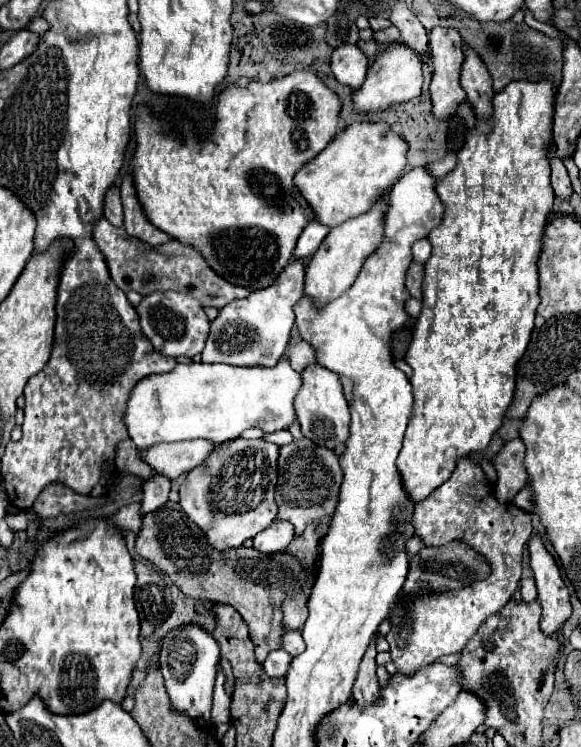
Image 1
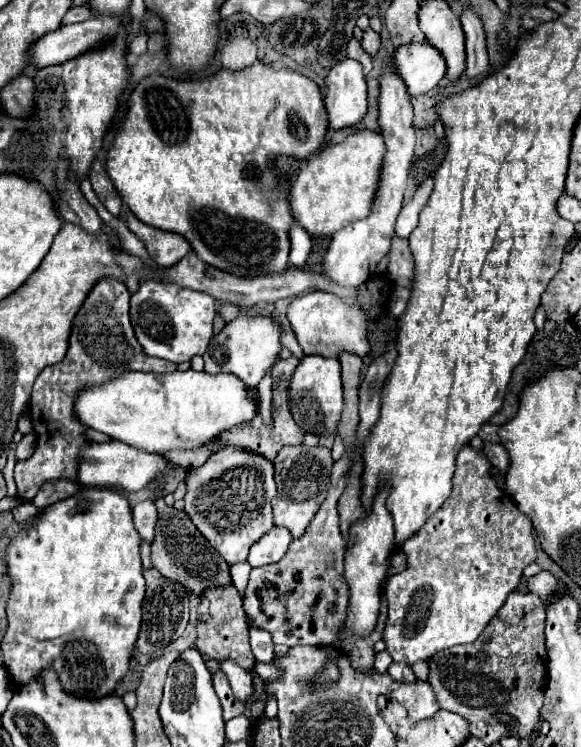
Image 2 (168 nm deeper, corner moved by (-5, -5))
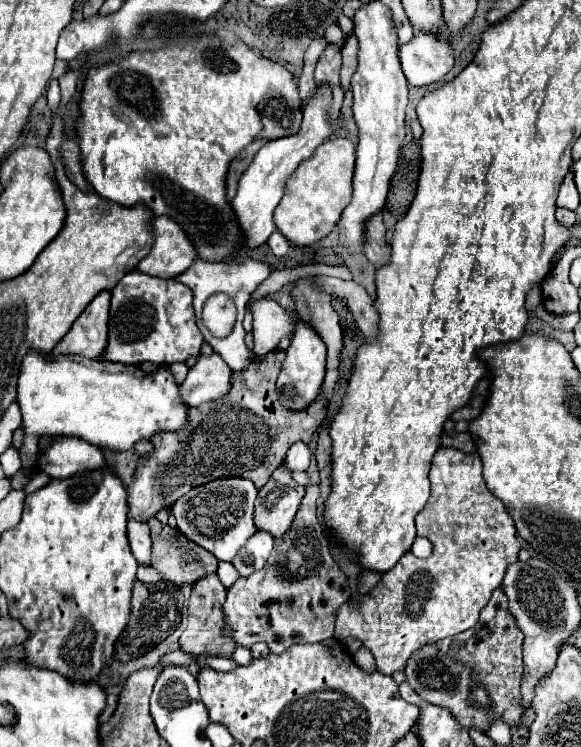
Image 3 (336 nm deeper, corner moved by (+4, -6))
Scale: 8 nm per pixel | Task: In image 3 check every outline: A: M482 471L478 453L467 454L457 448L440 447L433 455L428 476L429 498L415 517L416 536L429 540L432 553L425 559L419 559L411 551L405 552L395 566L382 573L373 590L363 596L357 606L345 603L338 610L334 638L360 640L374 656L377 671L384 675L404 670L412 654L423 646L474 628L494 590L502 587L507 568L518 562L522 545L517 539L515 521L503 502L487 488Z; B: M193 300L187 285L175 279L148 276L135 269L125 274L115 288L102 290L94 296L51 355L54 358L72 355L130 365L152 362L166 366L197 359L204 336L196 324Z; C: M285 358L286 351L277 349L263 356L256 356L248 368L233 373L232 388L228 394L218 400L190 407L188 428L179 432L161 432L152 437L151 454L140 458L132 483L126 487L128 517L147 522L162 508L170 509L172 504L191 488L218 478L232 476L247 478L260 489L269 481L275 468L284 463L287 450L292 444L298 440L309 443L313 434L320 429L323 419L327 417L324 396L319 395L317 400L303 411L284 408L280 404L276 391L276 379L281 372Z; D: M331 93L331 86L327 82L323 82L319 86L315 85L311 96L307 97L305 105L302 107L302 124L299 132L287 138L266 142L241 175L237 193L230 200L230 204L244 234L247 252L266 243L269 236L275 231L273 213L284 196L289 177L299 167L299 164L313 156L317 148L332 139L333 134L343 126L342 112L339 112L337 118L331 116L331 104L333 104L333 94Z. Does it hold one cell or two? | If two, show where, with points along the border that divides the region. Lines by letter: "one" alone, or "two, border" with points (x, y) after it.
A: one
B: two, border (110, 291), (107, 322), (108, 337), (107, 345), (103, 352), (104, 358)
C: one
D: one

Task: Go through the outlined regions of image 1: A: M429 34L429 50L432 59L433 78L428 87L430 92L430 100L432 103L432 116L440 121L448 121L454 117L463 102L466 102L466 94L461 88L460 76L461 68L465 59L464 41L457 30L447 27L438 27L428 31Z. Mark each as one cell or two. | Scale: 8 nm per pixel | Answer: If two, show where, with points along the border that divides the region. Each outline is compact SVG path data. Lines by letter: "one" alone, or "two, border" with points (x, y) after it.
A: one

